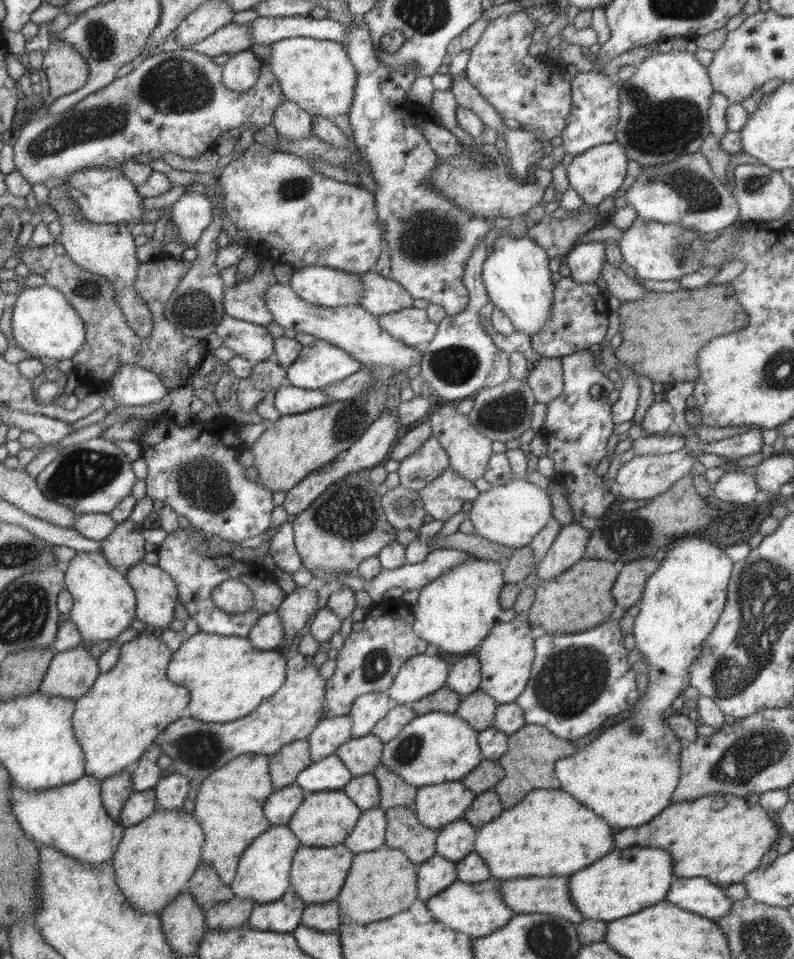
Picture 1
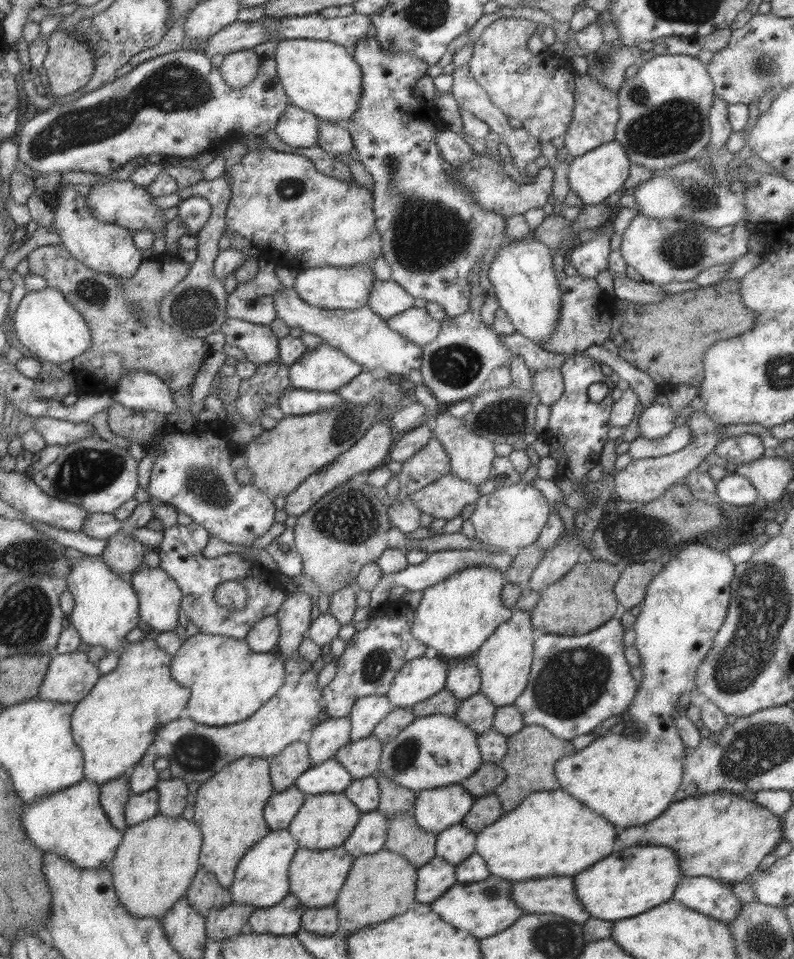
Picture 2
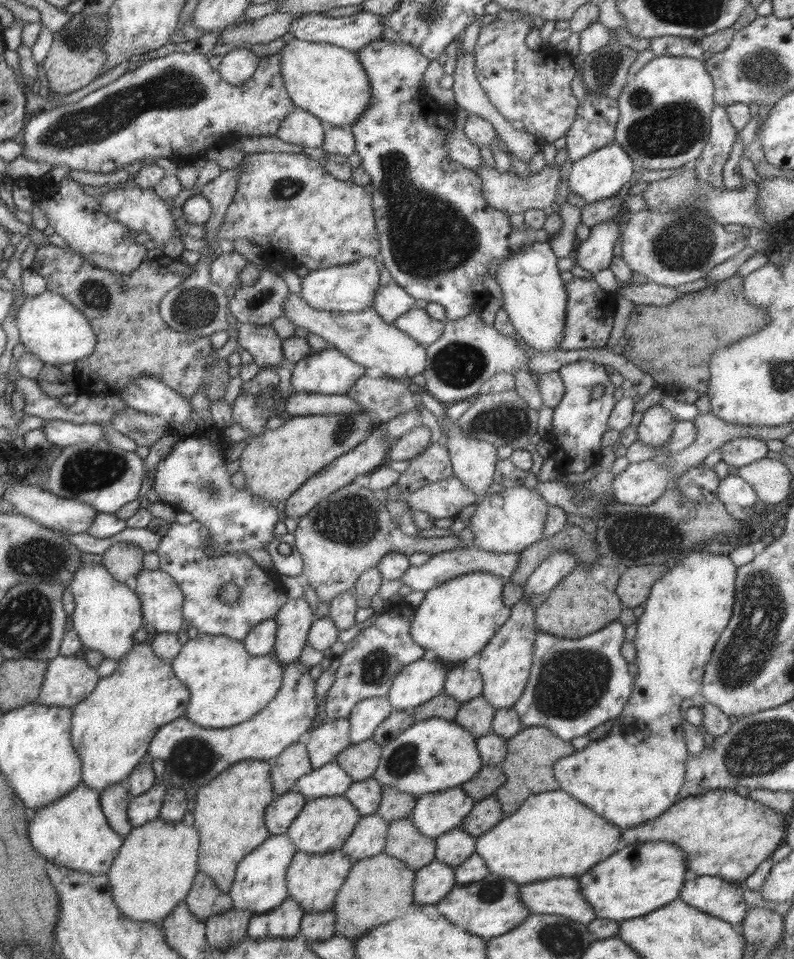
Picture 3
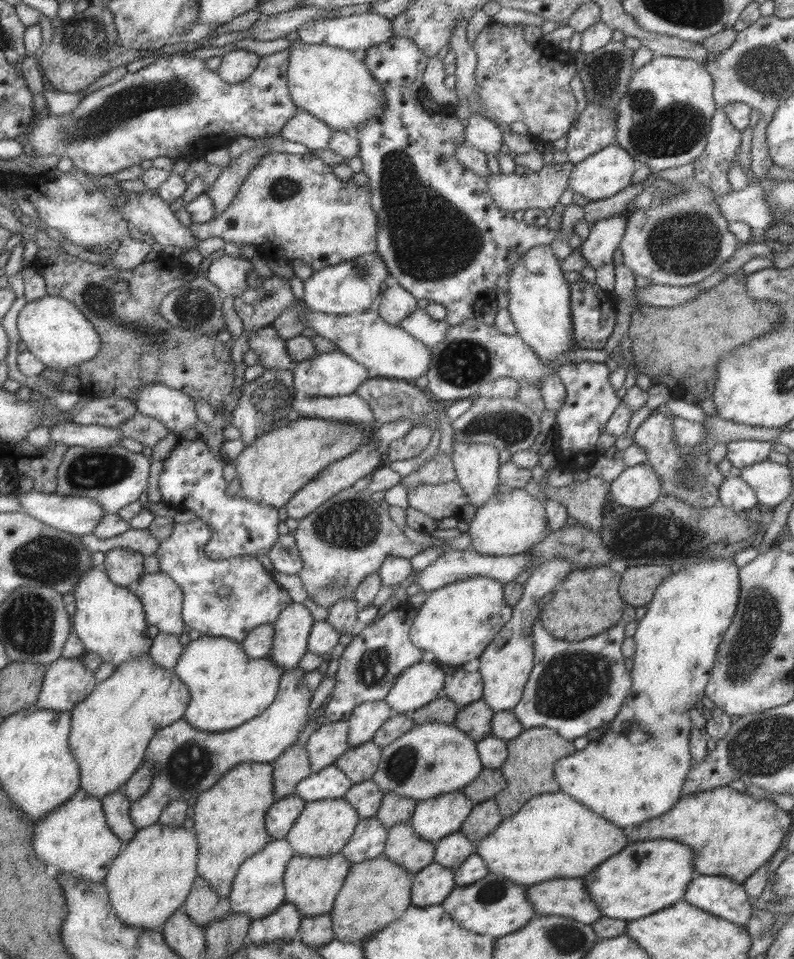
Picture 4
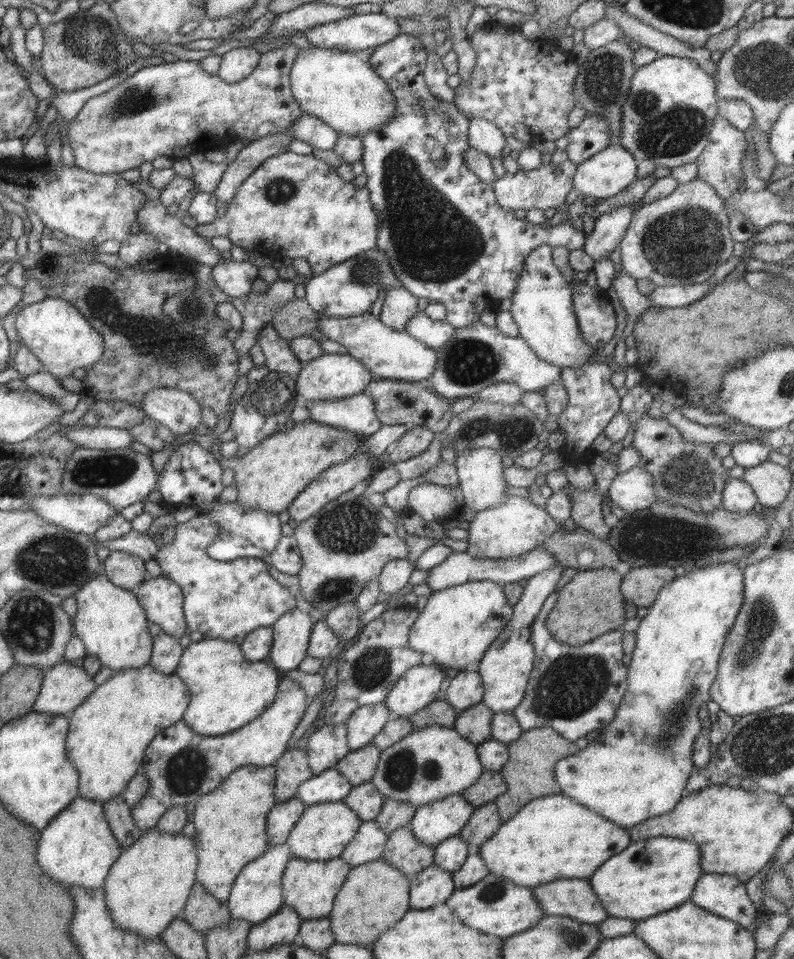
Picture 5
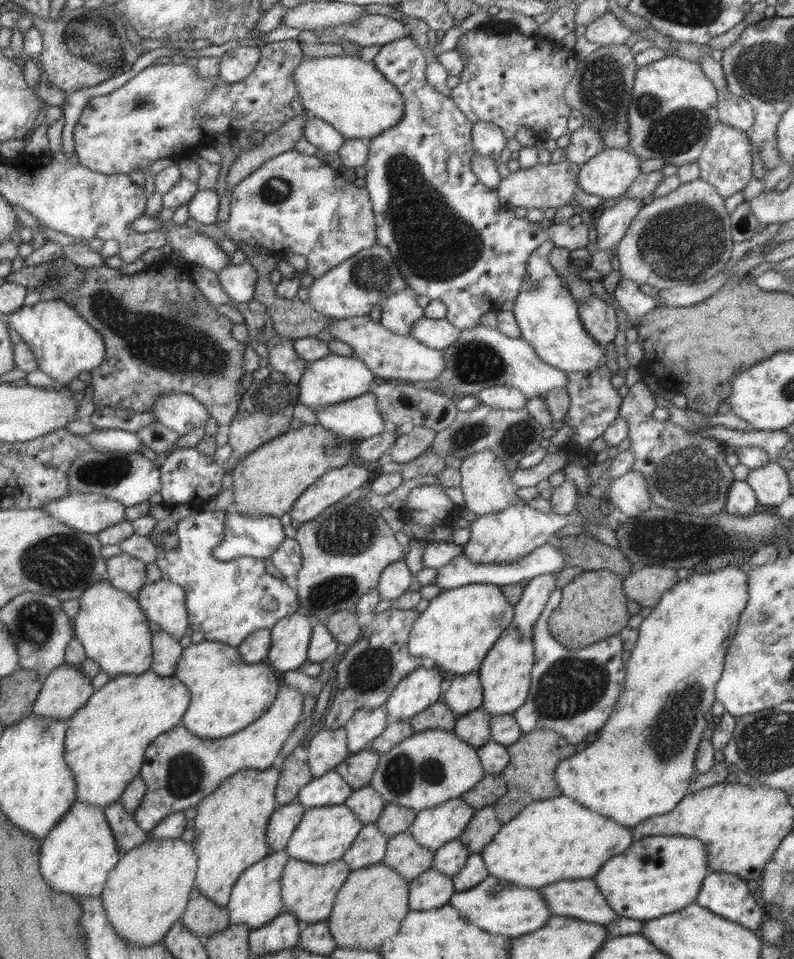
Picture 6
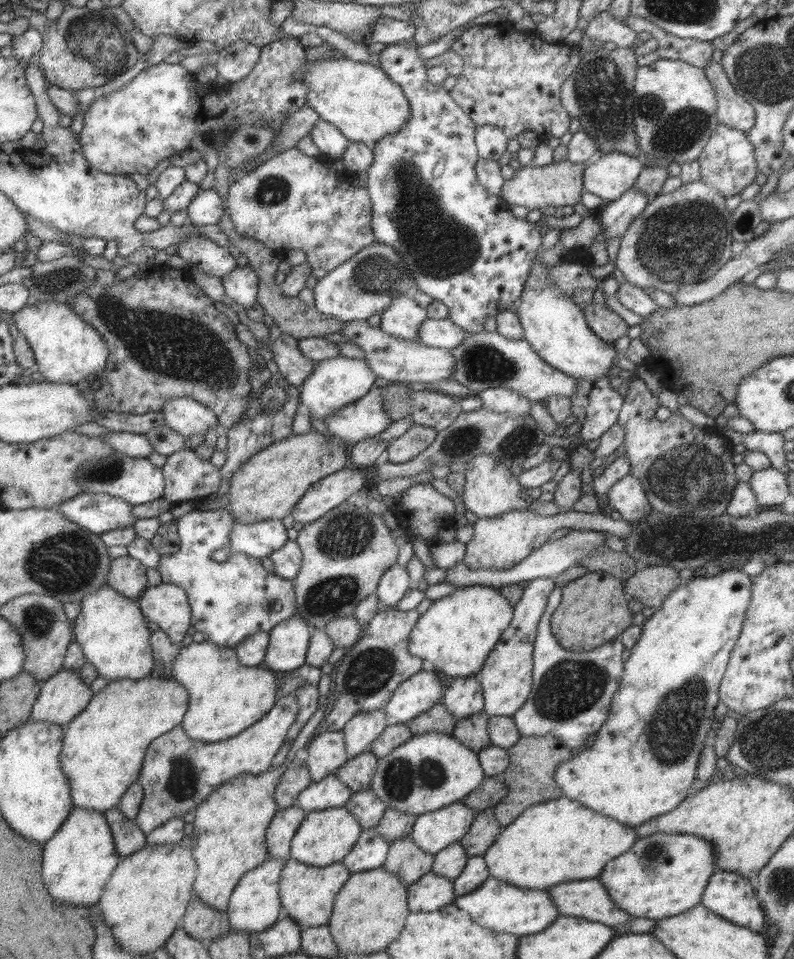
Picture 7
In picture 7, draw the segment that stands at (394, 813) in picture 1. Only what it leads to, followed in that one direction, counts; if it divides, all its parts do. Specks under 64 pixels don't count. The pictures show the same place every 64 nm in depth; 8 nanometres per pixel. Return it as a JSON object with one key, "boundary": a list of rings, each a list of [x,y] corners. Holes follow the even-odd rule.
{"boundary":[[[402,837],[389,843],[382,868],[389,874],[395,874],[401,882],[409,885],[425,872],[431,871],[434,854],[427,854],[408,837]]]}

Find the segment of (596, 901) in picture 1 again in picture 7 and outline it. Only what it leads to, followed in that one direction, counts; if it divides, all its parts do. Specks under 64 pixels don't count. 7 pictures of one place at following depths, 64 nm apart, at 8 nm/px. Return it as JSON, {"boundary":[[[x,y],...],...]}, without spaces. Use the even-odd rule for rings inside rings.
{"boundary":[[[651,834],[635,840],[635,844],[625,854],[609,860],[599,876],[599,882],[607,888],[609,899],[619,909],[631,915],[631,918],[661,920],[699,904],[705,884],[715,870],[717,868],[713,864],[713,847],[707,840],[691,834]]]}

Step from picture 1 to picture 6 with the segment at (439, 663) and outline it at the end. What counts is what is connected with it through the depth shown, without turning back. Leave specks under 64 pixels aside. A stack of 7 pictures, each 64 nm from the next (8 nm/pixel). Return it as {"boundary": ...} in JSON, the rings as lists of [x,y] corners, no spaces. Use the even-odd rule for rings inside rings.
{"boundary":[[[422,666],[401,678],[383,704],[389,722],[408,720],[414,714],[437,703],[441,696],[441,676],[438,669]]]}

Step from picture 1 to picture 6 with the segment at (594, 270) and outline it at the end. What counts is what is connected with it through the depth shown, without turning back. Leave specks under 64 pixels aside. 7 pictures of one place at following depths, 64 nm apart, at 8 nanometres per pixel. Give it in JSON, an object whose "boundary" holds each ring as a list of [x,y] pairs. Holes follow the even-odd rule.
{"boundary":[[[623,197],[605,208],[593,223],[597,233],[596,240],[594,243],[587,243],[585,249],[589,253],[595,249],[611,250],[623,238],[643,203],[642,199]]]}

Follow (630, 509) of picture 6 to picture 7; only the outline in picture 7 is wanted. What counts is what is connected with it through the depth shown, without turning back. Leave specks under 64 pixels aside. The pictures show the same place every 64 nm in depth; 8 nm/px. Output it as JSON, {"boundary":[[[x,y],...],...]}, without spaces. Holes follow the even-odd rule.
{"boundary":[[[627,473],[619,478],[606,492],[608,505],[613,506],[625,522],[641,520],[652,511],[647,500],[645,490],[641,486],[641,480]]]}

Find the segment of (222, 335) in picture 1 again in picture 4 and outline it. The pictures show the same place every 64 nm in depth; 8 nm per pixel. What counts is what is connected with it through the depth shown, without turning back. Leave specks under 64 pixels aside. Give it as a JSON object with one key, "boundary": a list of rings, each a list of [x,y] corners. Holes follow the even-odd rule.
{"boundary":[[[271,325],[249,332],[247,345],[249,345],[250,352],[255,352],[255,356],[258,355],[258,364],[264,369],[290,370],[292,372],[297,364],[289,357],[285,341],[278,336]]]}

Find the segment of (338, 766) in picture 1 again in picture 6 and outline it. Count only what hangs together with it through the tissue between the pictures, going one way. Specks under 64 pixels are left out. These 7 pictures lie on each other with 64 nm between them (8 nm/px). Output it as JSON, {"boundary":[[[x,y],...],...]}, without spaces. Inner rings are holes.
{"boundary":[[[329,770],[323,776],[312,778],[305,786],[301,786],[295,801],[305,809],[315,806],[333,806],[343,804],[351,792],[352,788],[339,774]]]}

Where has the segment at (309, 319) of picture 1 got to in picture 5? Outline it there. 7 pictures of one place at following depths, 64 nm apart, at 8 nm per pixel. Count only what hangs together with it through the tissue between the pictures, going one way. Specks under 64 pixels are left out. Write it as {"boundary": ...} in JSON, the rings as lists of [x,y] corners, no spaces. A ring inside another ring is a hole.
{"boundary":[[[371,312],[347,318],[333,318],[321,314],[317,320],[317,329],[328,339],[341,343],[347,349],[347,354],[355,360],[359,360],[375,378],[415,383],[423,378],[429,378],[435,371],[434,349],[425,346],[404,330],[393,330],[393,328],[385,326]]]}

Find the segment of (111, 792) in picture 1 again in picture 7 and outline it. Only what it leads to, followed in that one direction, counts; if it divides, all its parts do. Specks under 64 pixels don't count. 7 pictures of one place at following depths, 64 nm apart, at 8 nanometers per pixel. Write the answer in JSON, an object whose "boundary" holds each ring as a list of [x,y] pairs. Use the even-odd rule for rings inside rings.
{"boundary":[[[117,805],[105,810],[103,814],[109,826],[115,852],[120,858],[125,858],[125,855],[137,852],[139,848],[145,846],[146,835],[137,828],[134,820],[127,820],[121,814]]]}

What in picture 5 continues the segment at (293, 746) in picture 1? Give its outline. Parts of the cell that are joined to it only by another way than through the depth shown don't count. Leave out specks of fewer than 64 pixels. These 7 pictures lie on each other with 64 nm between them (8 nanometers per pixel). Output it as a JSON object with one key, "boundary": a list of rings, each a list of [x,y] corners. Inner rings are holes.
{"boundary":[[[296,747],[286,749],[273,765],[274,797],[277,803],[295,797],[299,784],[309,780],[313,775],[308,767],[306,751]]]}

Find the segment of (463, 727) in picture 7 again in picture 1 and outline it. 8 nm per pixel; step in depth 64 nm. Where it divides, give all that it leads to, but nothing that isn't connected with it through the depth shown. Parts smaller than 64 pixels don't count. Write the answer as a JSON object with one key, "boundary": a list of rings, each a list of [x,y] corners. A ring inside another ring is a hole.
{"boundary":[[[478,689],[461,698],[455,713],[479,733],[492,726],[496,706],[485,692]]]}

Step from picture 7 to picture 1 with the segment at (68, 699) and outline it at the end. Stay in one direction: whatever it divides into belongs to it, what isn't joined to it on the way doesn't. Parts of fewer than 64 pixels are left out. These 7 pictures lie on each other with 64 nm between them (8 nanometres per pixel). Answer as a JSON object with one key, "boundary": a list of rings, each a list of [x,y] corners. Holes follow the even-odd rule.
{"boundary":[[[77,645],[54,653],[38,690],[45,697],[77,700],[89,691],[99,673],[97,659]]]}

